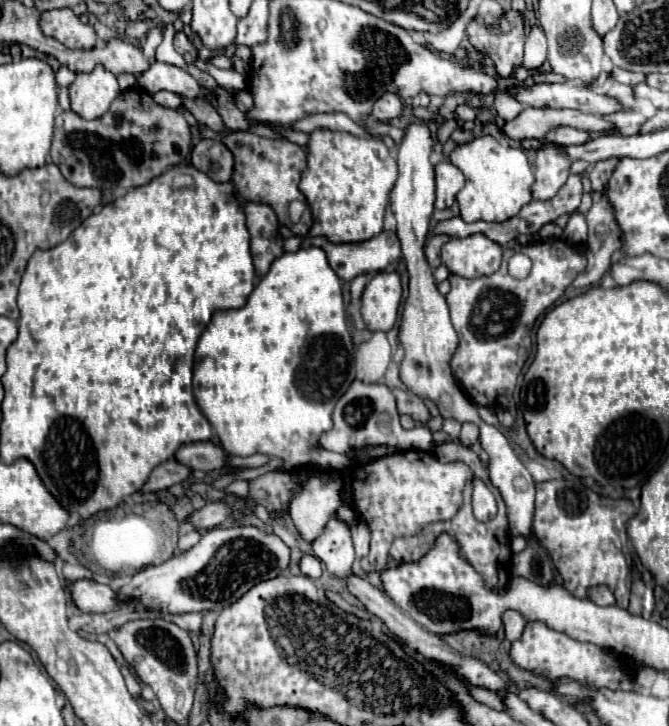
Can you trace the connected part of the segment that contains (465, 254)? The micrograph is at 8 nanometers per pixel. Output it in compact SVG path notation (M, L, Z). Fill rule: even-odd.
M471 234L465 238L451 238L441 248L441 260L451 274L477 278L497 272L503 248L485 234Z

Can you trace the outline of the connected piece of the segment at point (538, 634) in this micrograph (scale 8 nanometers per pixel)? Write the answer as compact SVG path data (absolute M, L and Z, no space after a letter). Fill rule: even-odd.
M529 620L525 624L523 636L519 640L515 640L511 646L511 658L519 668L529 670L535 676L543 676L543 678L551 678L551 680L567 676L567 678L579 680L579 682L595 686L595 688L613 688L613 690L631 690L633 688L631 668L627 666L627 670L625 670L625 664L621 658L617 658L609 650L603 650L589 642L573 640L571 636L551 630L543 622L537 622L537 620Z

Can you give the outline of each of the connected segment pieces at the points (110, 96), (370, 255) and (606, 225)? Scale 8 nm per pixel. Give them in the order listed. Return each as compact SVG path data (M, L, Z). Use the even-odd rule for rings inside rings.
M95 66L91 74L77 74L75 82L69 86L71 110L85 120L93 120L109 110L119 92L115 74L103 66Z
M391 226L379 236L361 244L333 244L325 238L313 238L313 246L321 246L327 252L331 268L341 280L353 280L363 272L389 270L391 264L401 256L401 244Z
M593 192L593 206L587 212L589 240L587 240L587 268L573 282L575 288L587 288L601 280L611 264L611 254L621 250L621 228L615 220L613 208L603 192Z

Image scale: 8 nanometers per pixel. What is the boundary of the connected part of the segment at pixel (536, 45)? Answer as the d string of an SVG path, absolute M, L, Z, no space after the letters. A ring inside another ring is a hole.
M533 26L527 40L525 40L525 60L523 66L527 70L537 70L543 66L547 58L547 40L539 26Z

